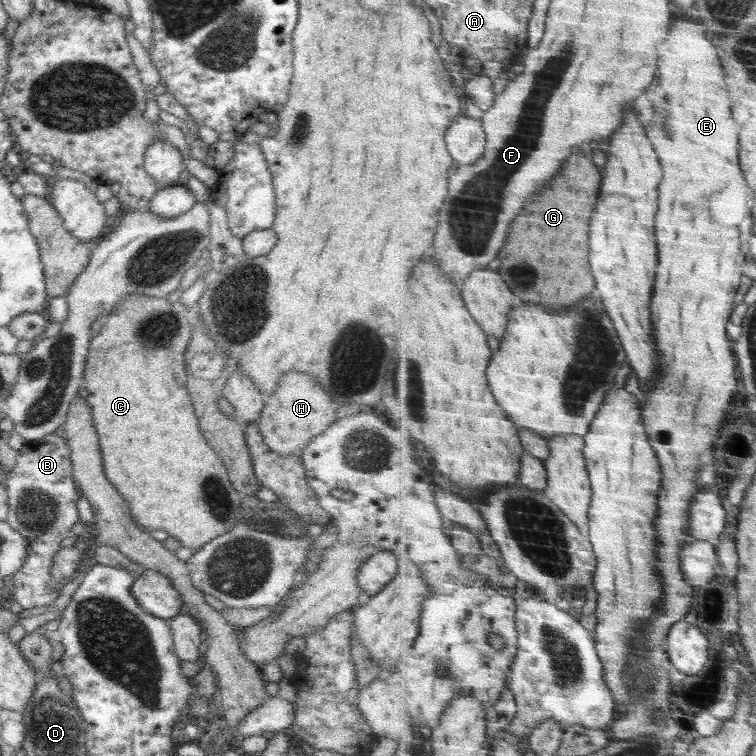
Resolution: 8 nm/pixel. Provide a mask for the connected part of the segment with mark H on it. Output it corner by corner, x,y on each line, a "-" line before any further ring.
288,372
280,378
276,390
268,398
257,428
262,432
264,442
270,446
270,450
283,455
299,454
312,437
324,432
324,428
336,420
334,402
322,390
322,386
316,384
316,380
308,374

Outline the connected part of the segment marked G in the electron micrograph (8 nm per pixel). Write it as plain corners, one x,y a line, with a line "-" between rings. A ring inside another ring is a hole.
576,154
568,158
564,170
548,184
544,192
538,194
538,200
526,208
526,214
518,216
516,224
512,224
510,228
508,244
504,246
504,252
500,252
500,260
504,262
503,277
508,280
508,284
512,284
516,296
520,296
528,304
544,304
546,308
558,308
557,311
563,311
572,304
582,302
588,295
597,292
597,278
588,256
590,256
590,222
598,206
602,172
594,164
594,160
576,160
576,158
578,158

